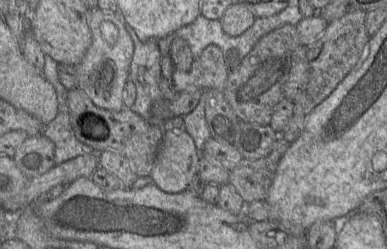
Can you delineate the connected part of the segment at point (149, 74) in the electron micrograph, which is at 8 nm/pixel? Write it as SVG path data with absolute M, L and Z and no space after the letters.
M125 24L125 27L134 45L129 79L135 84L136 99L130 110L151 123L162 125L172 114L159 88L162 55L158 39L141 41L131 26Z

